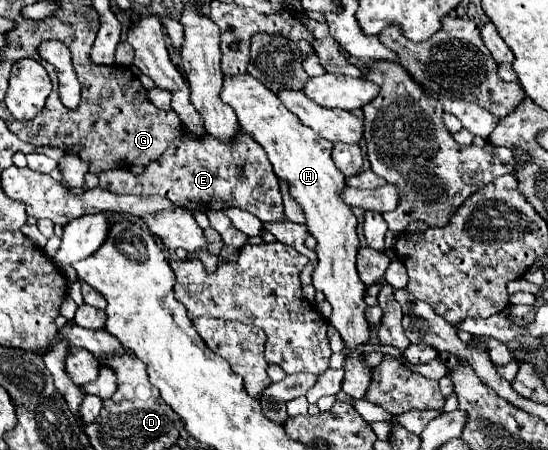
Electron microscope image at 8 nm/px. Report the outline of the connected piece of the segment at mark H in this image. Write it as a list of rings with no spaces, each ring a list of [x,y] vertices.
[[[250,74],[224,76],[224,88],[220,94],[222,102],[230,104],[238,116],[242,130],[254,136],[254,140],[266,150],[268,160],[274,166],[274,174],[288,184],[290,196],[300,204],[306,216],[308,232],[316,238],[318,264],[312,272],[312,286],[320,290],[332,304],[332,314],[328,322],[340,332],[346,348],[358,348],[366,344],[370,324],[364,316],[366,286],[356,272],[358,236],[356,236],[356,216],[340,194],[346,188],[344,174],[336,168],[332,160],[332,142],[326,142],[304,126],[296,114],[292,114],[276,94],[272,94],[262,82]]]

